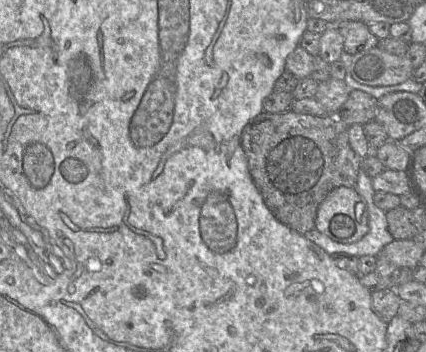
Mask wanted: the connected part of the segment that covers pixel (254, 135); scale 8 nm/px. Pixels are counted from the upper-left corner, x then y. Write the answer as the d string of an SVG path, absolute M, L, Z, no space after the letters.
M289 110L282 113L260 113L242 130L241 146L255 186L276 219L299 234L304 235L315 229L318 207L332 190L339 187L354 188L356 185L362 158L349 144L349 126L335 115L317 117Z

